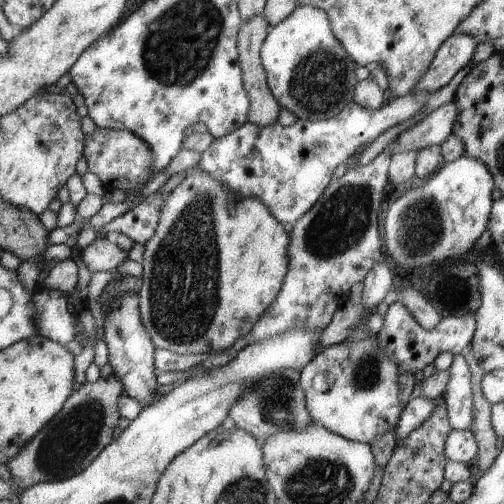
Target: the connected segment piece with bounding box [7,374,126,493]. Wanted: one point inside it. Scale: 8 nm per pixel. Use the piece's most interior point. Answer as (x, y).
(60, 452)

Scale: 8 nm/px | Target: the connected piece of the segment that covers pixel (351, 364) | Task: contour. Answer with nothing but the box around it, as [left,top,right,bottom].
[300,335,403,444]

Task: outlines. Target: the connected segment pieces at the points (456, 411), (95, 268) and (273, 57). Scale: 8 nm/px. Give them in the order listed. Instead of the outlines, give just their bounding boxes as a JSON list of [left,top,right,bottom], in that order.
[[442,352,474,430],[80,238,127,273],[262,5,360,120]]

